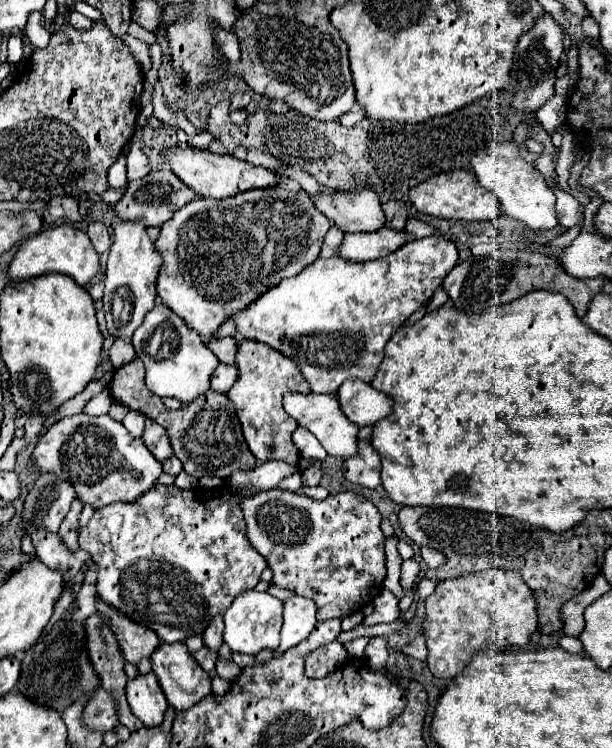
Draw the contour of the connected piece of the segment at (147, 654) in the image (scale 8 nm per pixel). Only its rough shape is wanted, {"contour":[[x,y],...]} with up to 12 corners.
{"contour":[[97,598],[97,610],[111,616],[129,664],[151,658],[161,640]]}

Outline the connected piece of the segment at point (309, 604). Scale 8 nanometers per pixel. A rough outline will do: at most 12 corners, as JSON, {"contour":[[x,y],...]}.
{"contour":[[309,598],[285,600],[280,658],[317,624],[317,606]]}

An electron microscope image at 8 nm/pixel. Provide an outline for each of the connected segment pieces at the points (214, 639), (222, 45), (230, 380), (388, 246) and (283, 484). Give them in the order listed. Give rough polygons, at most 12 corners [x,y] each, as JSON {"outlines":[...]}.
{"outlines":[[[215,616],[203,634],[205,648],[219,654],[223,618]],[[213,24],[213,34],[225,58],[240,60],[239,40],[234,33]],[[219,364],[211,378],[211,388],[229,392],[237,382],[237,368]],[[381,228],[345,234],[335,254],[367,262],[391,254],[409,240],[405,230]],[[295,472],[279,482],[281,490],[299,492],[301,472]]]}

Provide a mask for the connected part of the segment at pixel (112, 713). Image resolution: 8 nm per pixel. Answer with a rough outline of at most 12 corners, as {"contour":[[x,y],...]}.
{"contour":[[99,686],[85,724],[99,732],[117,726],[115,696]]}

